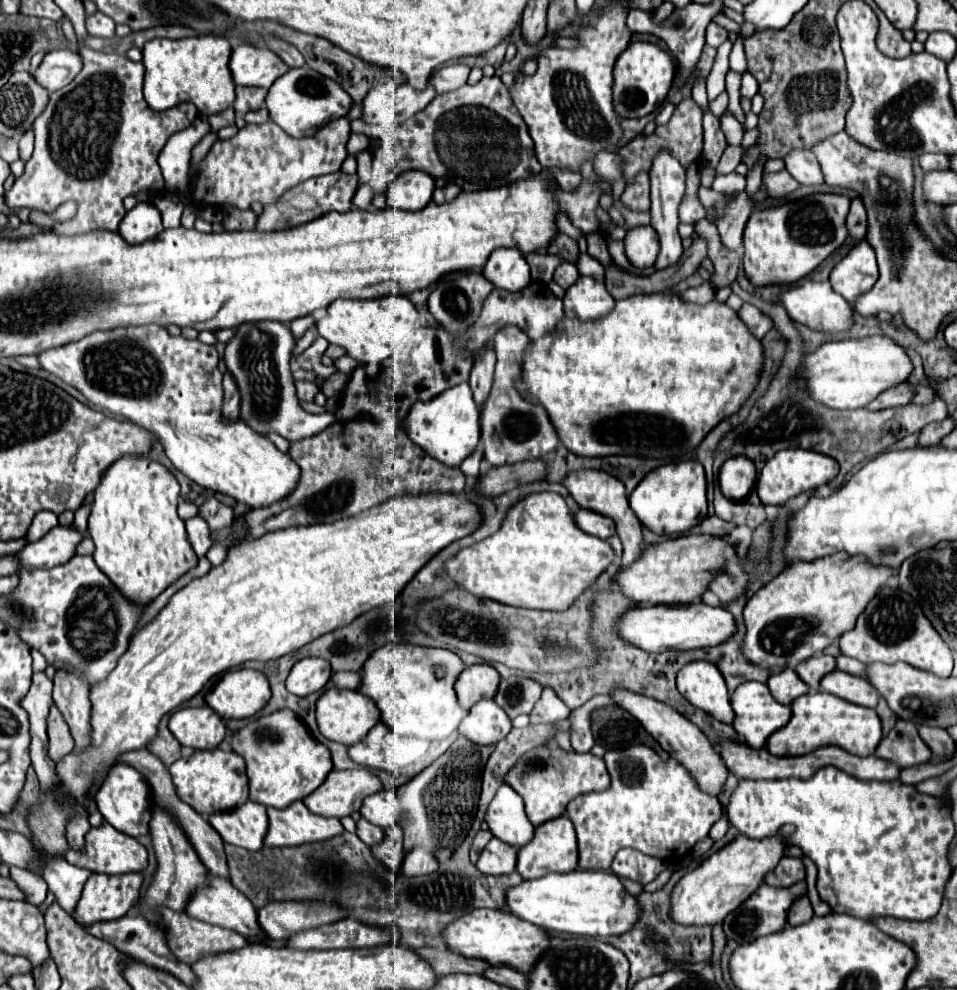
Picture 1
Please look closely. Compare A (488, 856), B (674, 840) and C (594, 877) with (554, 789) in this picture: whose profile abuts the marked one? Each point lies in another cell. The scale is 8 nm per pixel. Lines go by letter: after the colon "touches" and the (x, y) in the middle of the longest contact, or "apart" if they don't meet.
A: apart
B: touches (593, 791)
C: apart

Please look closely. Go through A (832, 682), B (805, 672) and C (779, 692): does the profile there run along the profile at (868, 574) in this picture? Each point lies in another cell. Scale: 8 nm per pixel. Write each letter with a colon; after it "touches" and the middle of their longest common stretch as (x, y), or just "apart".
A: apart
B: touches (808, 658)
C: touches (786, 667)

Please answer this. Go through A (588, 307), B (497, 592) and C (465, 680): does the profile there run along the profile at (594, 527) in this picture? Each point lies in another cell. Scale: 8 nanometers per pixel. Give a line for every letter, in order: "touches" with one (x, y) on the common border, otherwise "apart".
A: apart
B: touches (584, 530)
C: apart

